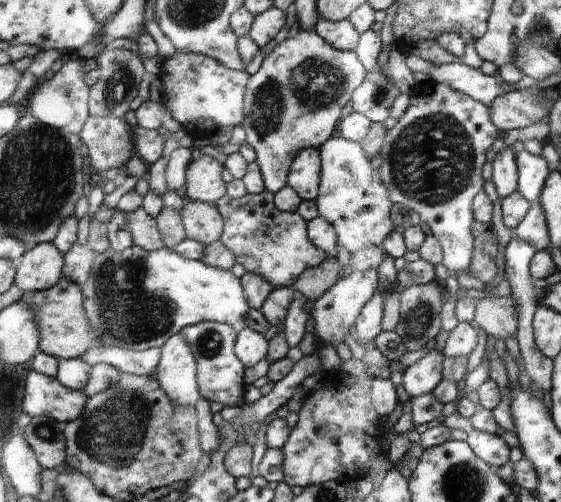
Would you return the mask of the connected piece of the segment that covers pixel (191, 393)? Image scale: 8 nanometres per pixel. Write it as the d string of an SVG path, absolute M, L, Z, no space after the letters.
M184 331L172 336L163 346L163 362L157 376L176 404L197 407L201 399L197 363Z

